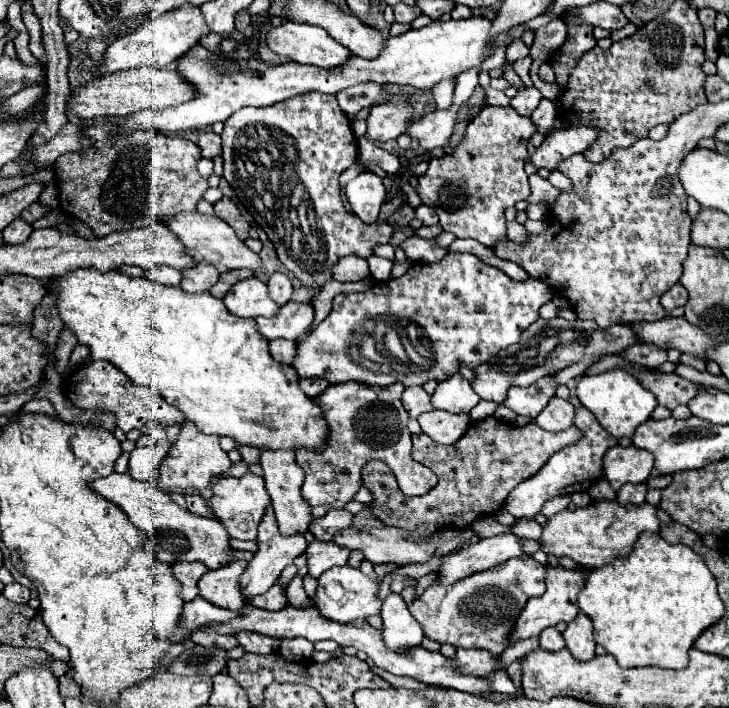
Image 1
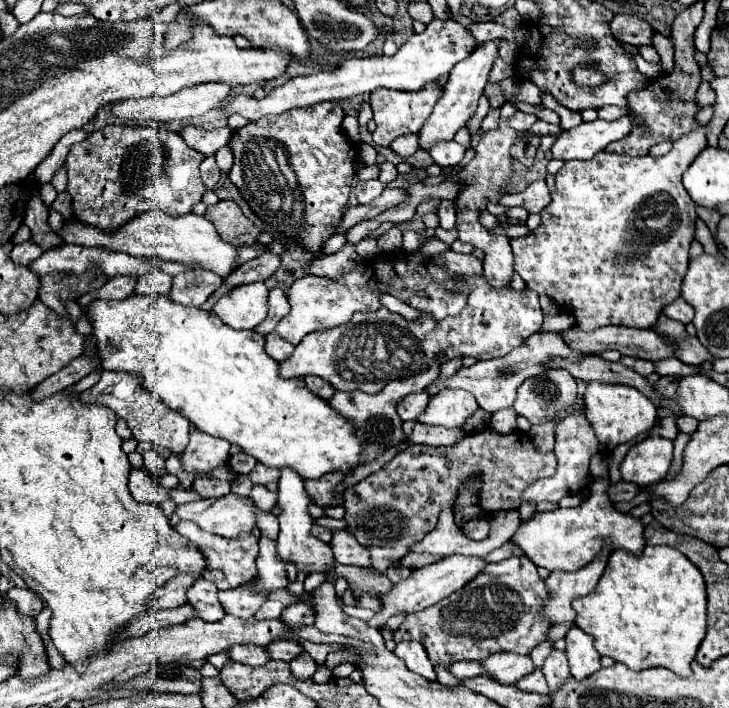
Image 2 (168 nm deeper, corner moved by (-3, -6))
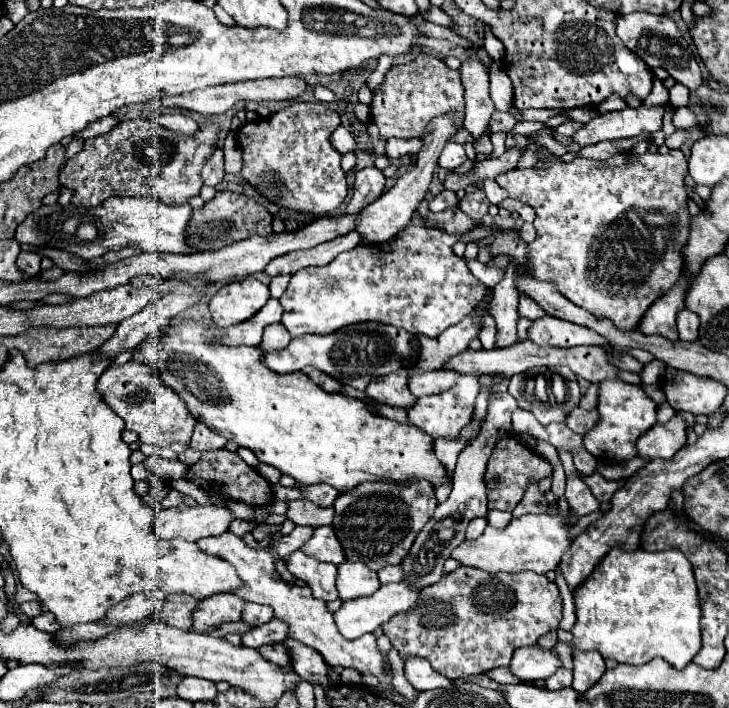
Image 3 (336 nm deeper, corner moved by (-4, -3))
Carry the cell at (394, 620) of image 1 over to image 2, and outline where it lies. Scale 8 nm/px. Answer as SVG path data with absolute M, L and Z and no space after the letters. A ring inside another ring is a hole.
M399 641L395 651L393 651L399 659L405 661L405 665L417 673L417 675L423 675L425 679L433 681L435 679L435 669L423 649L423 645L419 641Z

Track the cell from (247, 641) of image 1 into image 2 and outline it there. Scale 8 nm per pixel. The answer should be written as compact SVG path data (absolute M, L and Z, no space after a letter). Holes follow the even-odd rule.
M273 641L273 645L267 645L265 651L269 653L271 659L291 661L293 657L297 657L303 651L303 647L295 641Z

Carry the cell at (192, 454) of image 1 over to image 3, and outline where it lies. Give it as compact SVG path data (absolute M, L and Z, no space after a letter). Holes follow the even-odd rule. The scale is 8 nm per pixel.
M196 422L190 448L198 450L198 452L212 452L212 450L218 450L218 448L222 448L222 446L216 444L216 438L222 438L222 436L216 434L214 430L210 430L206 424ZM210 438L212 438L212 440L210 440Z

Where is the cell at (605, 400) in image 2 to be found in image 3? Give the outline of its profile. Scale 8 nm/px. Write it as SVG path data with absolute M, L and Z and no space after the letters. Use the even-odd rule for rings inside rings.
M618 378L602 382L598 396L598 412L600 422L590 430L590 434L584 436L584 448L600 460L626 462L638 456L636 440L656 424L656 404L644 394L642 386L628 384Z

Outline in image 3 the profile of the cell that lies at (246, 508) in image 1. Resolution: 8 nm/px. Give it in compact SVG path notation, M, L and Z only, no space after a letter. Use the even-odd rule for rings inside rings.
M186 504L170 510L158 510L154 516L154 534L162 540L172 540L172 538L184 538L188 542L198 542L200 538L206 536L218 536L228 530L232 522L232 512L226 506L196 506L190 508Z

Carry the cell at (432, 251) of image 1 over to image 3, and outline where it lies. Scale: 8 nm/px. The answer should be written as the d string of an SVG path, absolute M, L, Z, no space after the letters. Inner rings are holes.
M468 260L468 268L488 288L494 288L502 280L502 268L494 266L494 264L482 264L478 260Z

